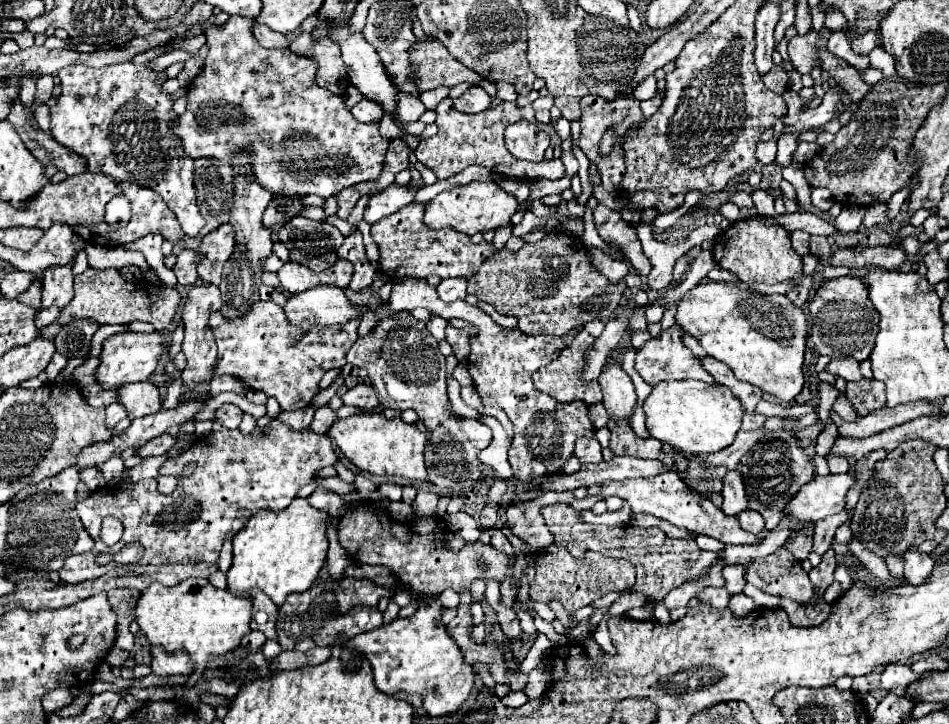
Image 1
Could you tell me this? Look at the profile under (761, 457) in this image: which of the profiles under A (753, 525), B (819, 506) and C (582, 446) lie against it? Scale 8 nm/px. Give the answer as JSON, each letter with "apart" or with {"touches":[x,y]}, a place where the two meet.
{"A":{"touches":[760,514]},"B":{"touches":[796,493]},"C":"apart"}

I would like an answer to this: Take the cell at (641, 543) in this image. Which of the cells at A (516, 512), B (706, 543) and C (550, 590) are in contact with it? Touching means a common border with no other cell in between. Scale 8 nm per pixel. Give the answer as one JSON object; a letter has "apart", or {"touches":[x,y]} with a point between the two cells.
{"A":{"touches":[544,519]},"B":{"touches":[705,550]},"C":{"touches":[615,559]}}

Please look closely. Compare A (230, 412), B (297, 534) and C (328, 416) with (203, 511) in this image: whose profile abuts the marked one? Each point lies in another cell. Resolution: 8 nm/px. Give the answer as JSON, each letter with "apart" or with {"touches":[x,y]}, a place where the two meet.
{"A":{"touches":[230,428]},"B":{"touches":[261,510]},"C":{"touches":[317,431]}}

